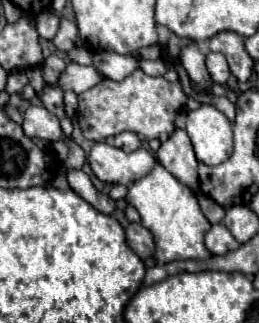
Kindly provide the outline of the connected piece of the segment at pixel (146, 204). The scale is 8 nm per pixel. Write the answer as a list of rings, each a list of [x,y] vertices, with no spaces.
[[[156,163],[148,175],[144,175],[128,187],[126,203],[136,207],[136,211],[142,217],[140,223],[152,233],[156,245],[154,259],[158,265],[180,259],[206,261],[212,257],[204,245],[204,235],[210,229],[210,221],[204,217],[196,195],[190,187],[172,177],[172,173],[168,173],[160,163]]]

